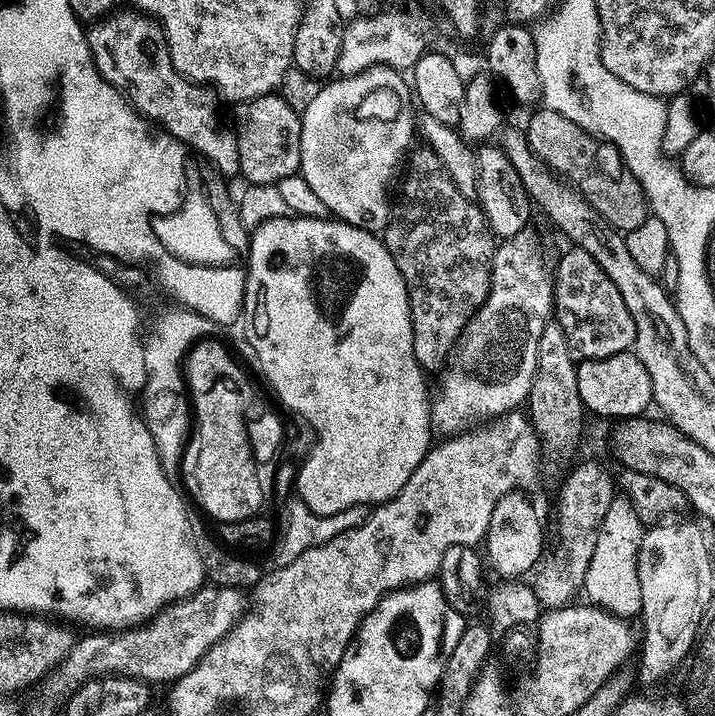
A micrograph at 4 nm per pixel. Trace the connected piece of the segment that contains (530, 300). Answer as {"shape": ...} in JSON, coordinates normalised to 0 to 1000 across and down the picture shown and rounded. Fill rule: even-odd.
{"shape":[[[737,317],[730,320],[724,327],[709,331],[695,345],[691,360],[688,362],[688,398],[683,406],[680,422],[670,430],[657,446],[652,450],[652,455],[645,461],[643,469],[636,480],[631,482],[629,492],[632,499],[627,503],[627,515],[621,520],[621,527],[615,531],[615,549],[608,549],[607,557],[603,560],[604,567],[604,596],[617,610],[639,608],[650,602],[652,595],[666,595],[673,589],[681,589],[690,582],[701,581],[705,575],[713,575],[726,571],[729,566],[737,560],[741,550],[741,539],[747,534],[747,517],[752,506],[752,478],[758,472],[758,461],[768,453],[775,441],[775,385],[761,370],[761,352],[755,348],[755,335],[744,325],[745,320]]]}

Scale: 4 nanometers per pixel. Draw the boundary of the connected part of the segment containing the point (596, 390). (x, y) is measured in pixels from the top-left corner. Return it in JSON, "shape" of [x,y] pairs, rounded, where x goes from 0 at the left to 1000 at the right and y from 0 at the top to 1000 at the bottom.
{"shape":[[[888,490],[853,494],[853,500],[836,500],[835,503],[813,503],[806,510],[808,522],[808,550],[814,550],[814,561],[824,577],[834,581],[862,581],[860,584],[895,584],[913,563],[912,541],[909,539],[909,522],[903,522],[903,511],[891,500]]]}

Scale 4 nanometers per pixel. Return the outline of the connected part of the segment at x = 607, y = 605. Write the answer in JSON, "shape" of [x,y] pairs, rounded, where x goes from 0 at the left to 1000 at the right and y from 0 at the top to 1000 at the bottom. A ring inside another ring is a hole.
{"shape":[[[863,696],[853,701],[853,712],[848,712],[848,723],[842,729],[839,736],[839,744],[836,746],[836,763],[831,763],[831,779],[825,779],[822,786],[822,795],[820,796],[820,807],[817,809],[817,818],[814,823],[815,831],[822,831],[821,837],[827,839],[829,845],[835,849],[842,849],[848,855],[856,856],[859,860],[869,863],[880,863],[878,860],[885,860],[885,863],[894,862],[895,848],[898,846],[898,824],[895,823],[895,814],[892,813],[892,768],[895,767],[895,751],[901,747],[903,742],[902,733],[897,732],[892,718],[884,711],[884,700],[877,696]]]}

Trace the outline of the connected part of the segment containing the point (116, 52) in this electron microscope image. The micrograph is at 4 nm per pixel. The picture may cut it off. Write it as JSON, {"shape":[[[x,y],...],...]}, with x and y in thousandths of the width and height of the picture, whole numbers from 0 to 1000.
{"shape":[[[194,14],[178,15],[158,15],[136,27],[122,41],[123,63],[136,98],[178,133],[185,149],[197,162],[271,208],[309,247],[334,247],[333,193],[329,183],[317,172],[313,175],[302,158],[303,130],[292,119],[262,112],[248,98],[238,81],[229,41],[214,24]]]}

